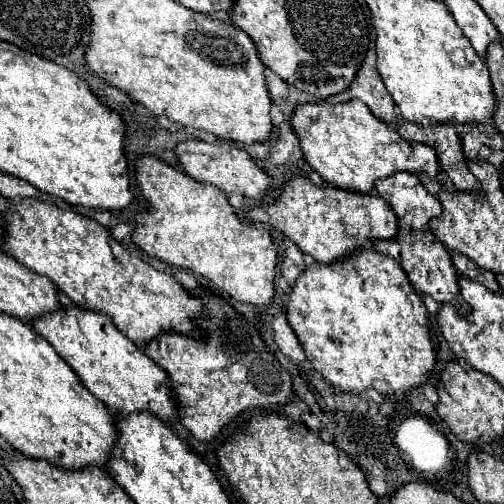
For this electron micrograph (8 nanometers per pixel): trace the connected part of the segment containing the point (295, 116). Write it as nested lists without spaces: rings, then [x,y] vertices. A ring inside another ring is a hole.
[[[345,101],[337,105],[329,103],[303,103],[297,105],[291,113],[291,127],[293,133],[299,139],[303,159],[309,163],[309,167],[319,173],[319,177],[327,183],[333,183],[335,187],[359,191],[359,193],[371,193],[373,191],[373,181],[383,179],[393,175],[395,171],[411,171],[411,173],[427,173],[429,177],[437,177],[439,173],[439,161],[437,153],[433,147],[423,145],[423,143],[413,143],[405,141],[397,131],[389,129],[385,121],[377,119],[369,107],[361,101]]]

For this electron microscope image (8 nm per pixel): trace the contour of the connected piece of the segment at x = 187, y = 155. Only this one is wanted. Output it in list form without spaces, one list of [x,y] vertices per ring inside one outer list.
[[[189,139],[175,147],[175,155],[177,155],[177,161],[181,163],[183,171],[189,177],[193,177],[195,181],[201,181],[201,183],[211,183],[225,193],[233,191],[233,193],[239,193],[245,197],[263,199],[263,195],[269,191],[271,179],[267,177],[267,173],[263,169],[259,169],[245,151],[231,145],[229,141],[205,143],[205,141]]]

